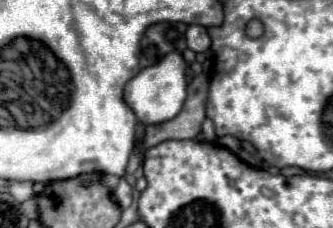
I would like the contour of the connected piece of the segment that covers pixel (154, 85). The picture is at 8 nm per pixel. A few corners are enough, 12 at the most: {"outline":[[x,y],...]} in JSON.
{"outline":[[179,51],[141,69],[123,91],[143,125],[173,119],[185,101]]}

